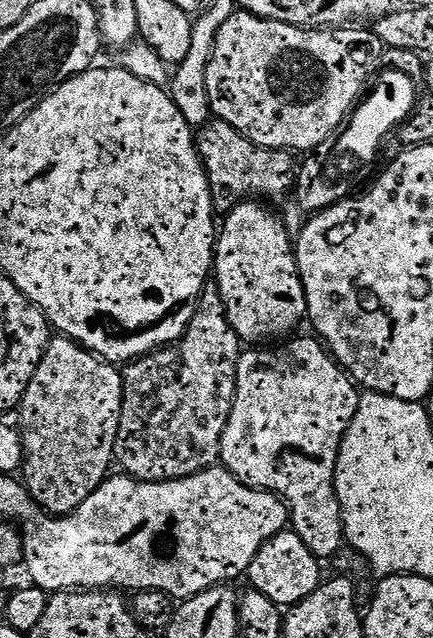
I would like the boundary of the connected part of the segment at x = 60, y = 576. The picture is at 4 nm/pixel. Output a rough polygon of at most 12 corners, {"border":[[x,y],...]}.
{"border":[[215,465],[30,515],[31,584],[183,601],[290,508]]}

